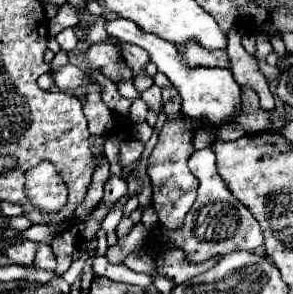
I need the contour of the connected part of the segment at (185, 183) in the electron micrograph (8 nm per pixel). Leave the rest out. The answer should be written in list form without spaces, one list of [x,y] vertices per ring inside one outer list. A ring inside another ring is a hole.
[[[182,113],[176,119],[168,119],[164,123],[160,137],[158,137],[158,143],[156,143],[152,155],[148,157],[148,163],[146,163],[146,173],[152,181],[152,191],[154,191],[152,207],[158,215],[160,225],[170,229],[170,231],[182,227],[182,221],[196,199],[198,179],[188,169],[188,159],[196,151],[192,139],[194,139],[194,129],[186,123]]]

